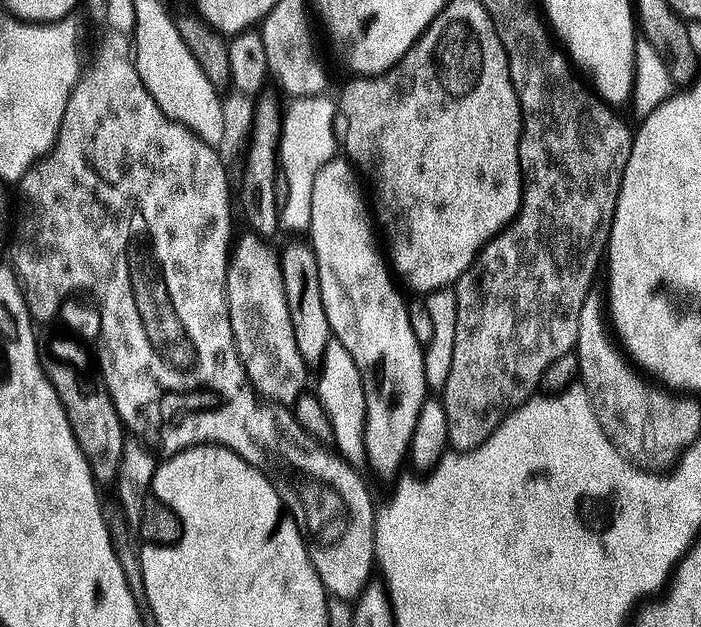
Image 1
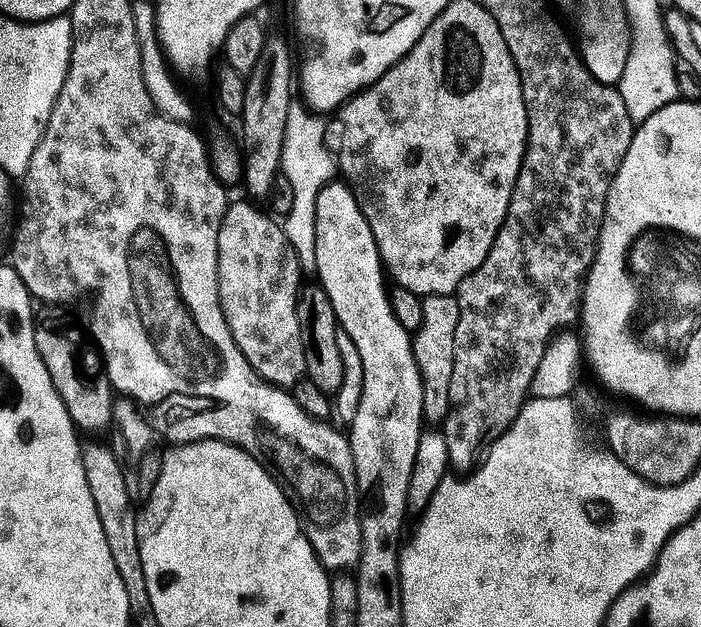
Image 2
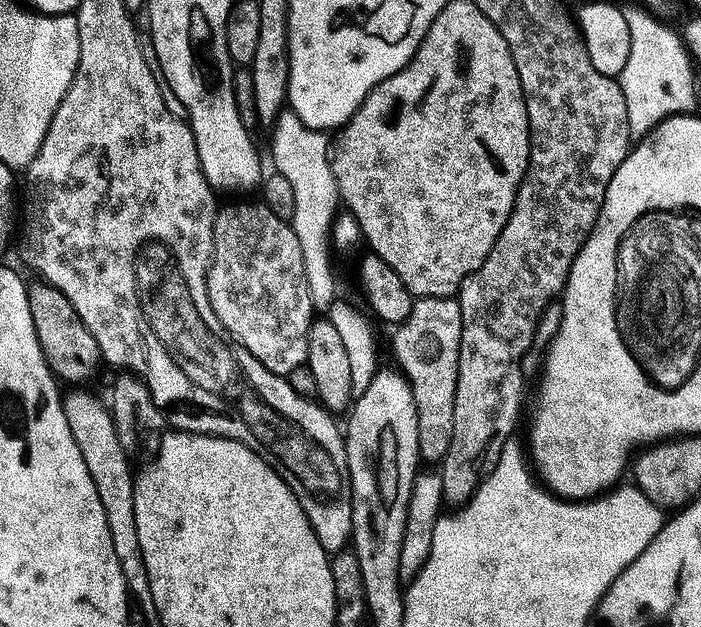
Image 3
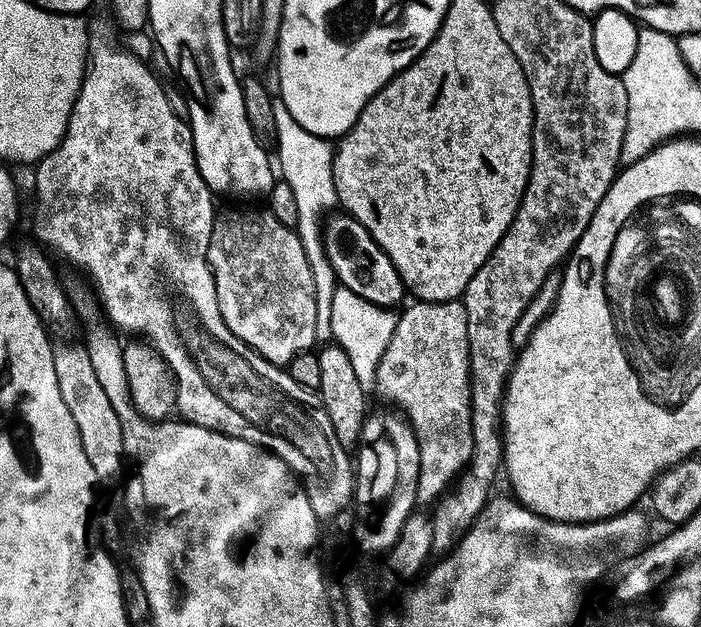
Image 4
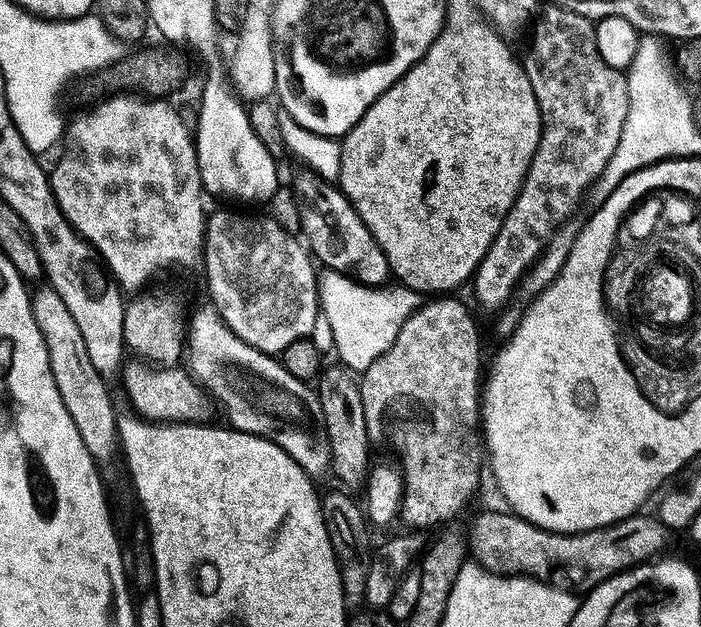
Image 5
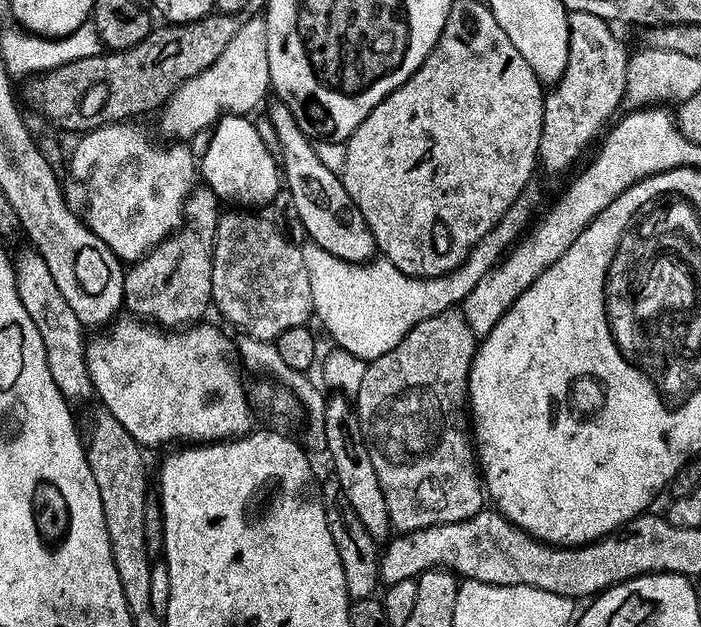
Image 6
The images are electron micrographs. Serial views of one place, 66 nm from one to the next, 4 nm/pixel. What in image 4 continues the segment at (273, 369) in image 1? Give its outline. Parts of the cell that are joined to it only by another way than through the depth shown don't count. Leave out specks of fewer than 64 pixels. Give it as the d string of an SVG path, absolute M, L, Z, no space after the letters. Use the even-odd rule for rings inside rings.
M268 210L263 212L224 212L217 215L214 222L214 234L210 238L210 250L208 251L208 265L214 278L214 286L218 290L218 306L222 310L222 318L226 326L230 326L232 333L246 346L250 346L262 358L266 358L271 364L287 366L300 356L311 353L317 347L316 327L318 326L318 302L314 290L314 274L310 270L310 262L306 258L306 250L300 241L299 232L287 228Z

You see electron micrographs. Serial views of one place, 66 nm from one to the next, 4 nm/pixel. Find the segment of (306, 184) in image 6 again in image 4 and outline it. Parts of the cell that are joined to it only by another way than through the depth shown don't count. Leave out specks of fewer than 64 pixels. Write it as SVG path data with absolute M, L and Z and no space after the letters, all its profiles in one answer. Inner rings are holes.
M347 214L339 215L333 215L324 226L326 254L330 258L330 266L334 266L339 287L353 291L358 298L365 299L375 307L399 309L405 303L406 289L394 262L390 262L386 250L374 242L370 230L366 230L362 222Z

